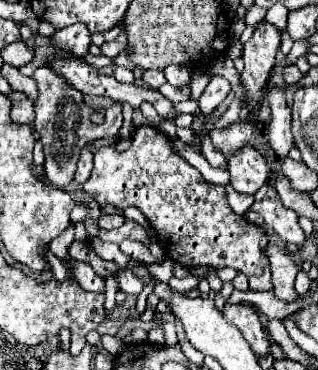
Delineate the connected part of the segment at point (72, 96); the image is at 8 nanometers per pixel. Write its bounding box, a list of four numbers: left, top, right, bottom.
[33,66,123,188]

